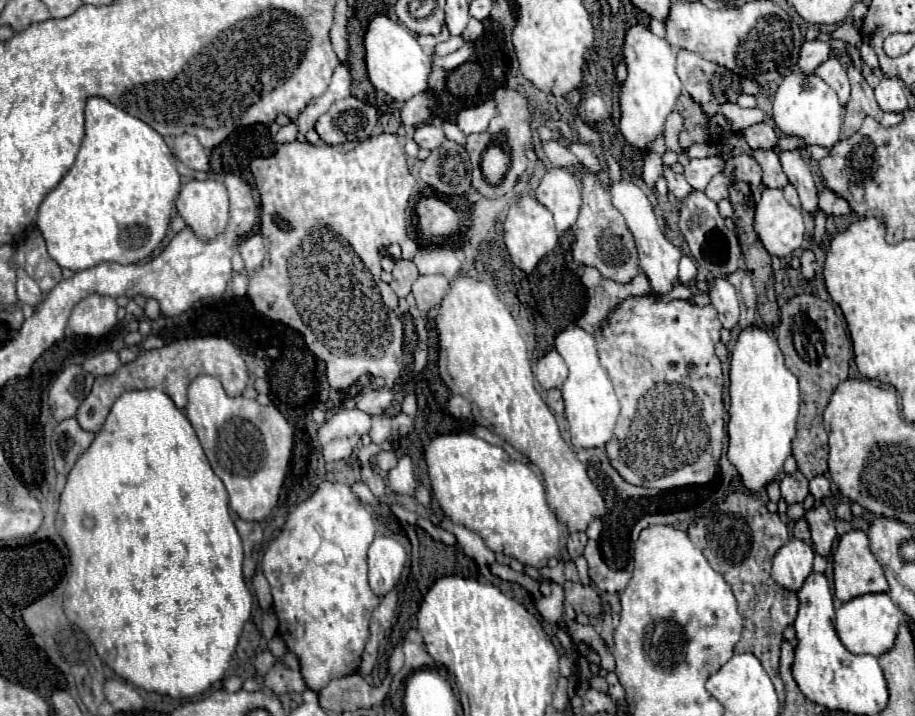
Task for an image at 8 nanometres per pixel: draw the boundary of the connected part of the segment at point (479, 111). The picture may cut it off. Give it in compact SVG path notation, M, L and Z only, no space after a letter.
M489 100L481 106L475 108L465 108L455 116L455 124L459 126L459 130L463 134L475 134L475 132L483 132L489 126L489 120L497 114L495 110L495 102Z

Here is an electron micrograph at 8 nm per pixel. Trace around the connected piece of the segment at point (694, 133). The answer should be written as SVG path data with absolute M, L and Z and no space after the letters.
M679 96L677 112L683 116L683 130L679 134L679 144L683 150L687 150L691 142L701 142L701 136L707 134L707 116L701 110L701 106L689 96Z

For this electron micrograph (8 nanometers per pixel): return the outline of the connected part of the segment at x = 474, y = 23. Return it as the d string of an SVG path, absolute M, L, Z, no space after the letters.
M471 17L462 37L466 42L473 42L484 32L484 29L485 26L482 21Z

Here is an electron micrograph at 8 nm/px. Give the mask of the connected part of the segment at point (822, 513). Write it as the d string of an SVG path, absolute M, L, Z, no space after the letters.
M815 506L805 512L803 516L809 524L811 538L815 544L815 552L821 556L827 556L833 548L833 540L837 536L837 530L833 526L833 520L829 516L829 510L825 506Z

